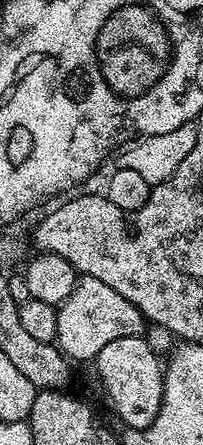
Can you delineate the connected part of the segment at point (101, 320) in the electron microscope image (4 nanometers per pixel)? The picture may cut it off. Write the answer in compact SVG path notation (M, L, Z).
M85 276L79 277L72 296L68 296L56 311L56 345L67 359L75 363L97 359L104 344L112 344L112 340L120 340L124 336L139 336L148 326L139 310L124 300L116 288L108 288L108 284Z

